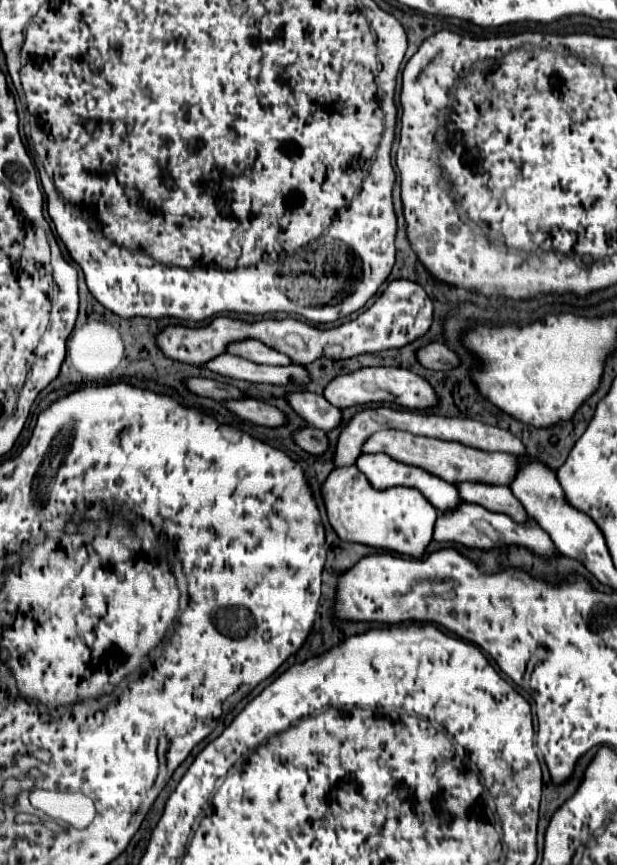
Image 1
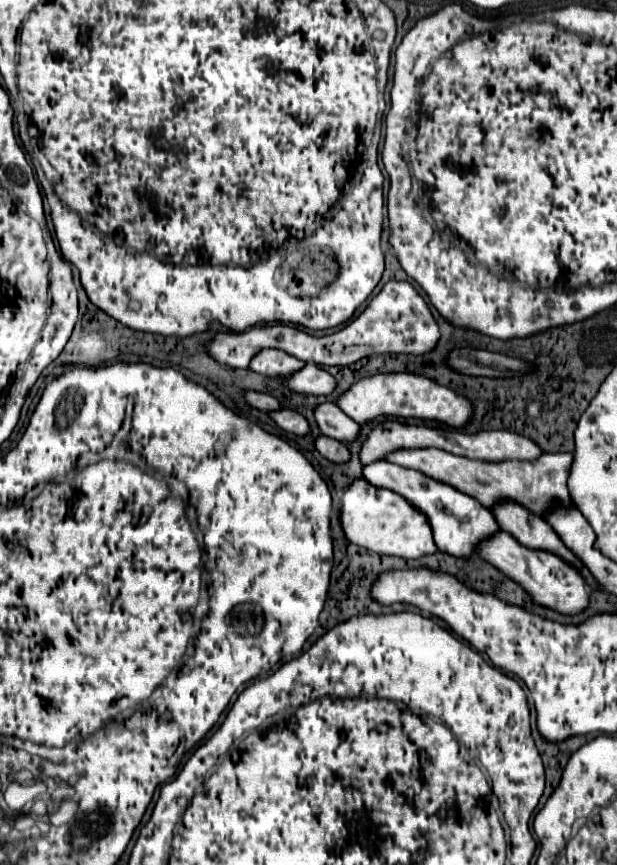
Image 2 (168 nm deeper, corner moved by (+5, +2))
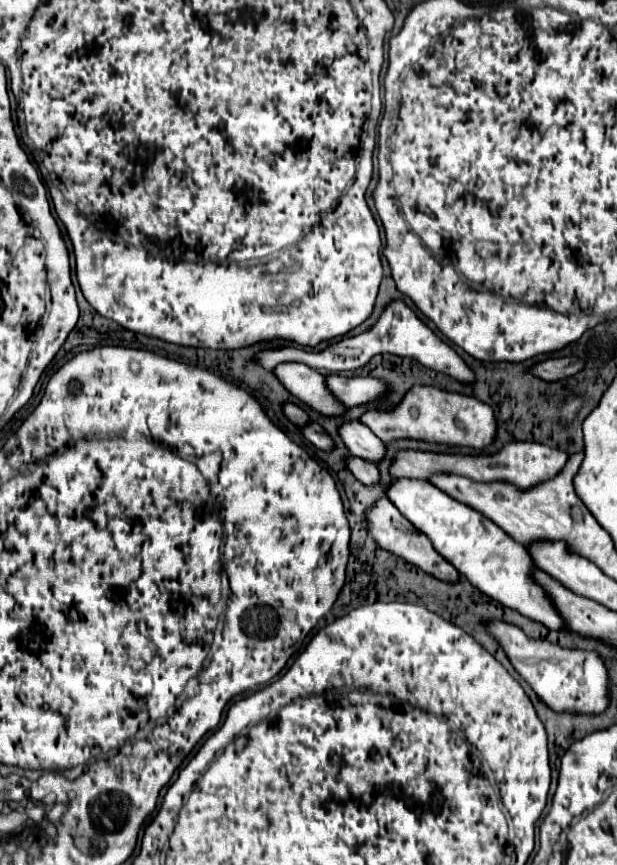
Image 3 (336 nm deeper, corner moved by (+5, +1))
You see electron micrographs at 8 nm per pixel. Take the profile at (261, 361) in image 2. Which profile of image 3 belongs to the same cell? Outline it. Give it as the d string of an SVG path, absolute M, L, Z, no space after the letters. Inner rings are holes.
M284 362L274 368L274 376L292 396L318 410L320 414L332 416L344 412L344 406L338 404L332 394L328 394L328 388L324 386L324 376L318 370L298 362Z

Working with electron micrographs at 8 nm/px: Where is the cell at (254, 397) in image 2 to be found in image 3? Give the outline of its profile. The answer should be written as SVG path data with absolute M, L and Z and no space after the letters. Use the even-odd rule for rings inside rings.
M282 404L282 412L296 426L304 426L310 420L308 414L300 406L296 406L296 404Z

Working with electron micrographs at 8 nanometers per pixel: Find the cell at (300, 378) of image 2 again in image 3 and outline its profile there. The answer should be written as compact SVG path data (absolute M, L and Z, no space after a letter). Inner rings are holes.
M336 374L326 376L326 388L344 406L356 406L356 404L370 402L374 398L384 396L386 392L384 382L376 378L360 378L360 376L346 378L346 376L336 376Z

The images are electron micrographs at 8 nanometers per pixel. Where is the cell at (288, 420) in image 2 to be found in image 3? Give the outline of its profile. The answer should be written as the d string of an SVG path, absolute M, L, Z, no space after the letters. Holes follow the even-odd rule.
M308 422L306 426L302 426L302 434L304 434L304 438L308 440L308 442L312 442L316 448L320 448L320 450L330 450L332 446L334 446L334 442L332 442L332 438L324 432L324 428L320 426L320 424L316 424L316 422Z

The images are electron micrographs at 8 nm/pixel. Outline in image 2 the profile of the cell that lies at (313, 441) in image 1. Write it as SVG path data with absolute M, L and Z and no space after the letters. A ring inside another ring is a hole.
M324 435L316 439L316 449L318 449L326 459L330 459L332 463L348 463L348 461L350 461L350 451L348 451L346 443L328 439L328 437L324 437Z

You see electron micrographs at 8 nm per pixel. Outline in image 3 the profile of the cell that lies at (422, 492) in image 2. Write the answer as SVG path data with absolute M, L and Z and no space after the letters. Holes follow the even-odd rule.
M394 478L392 484L386 488L390 502L406 516L416 530L424 532L434 548L462 574L466 576L472 586L496 598L496 602L518 610L526 618L548 626L550 630L560 630L566 624L560 616L556 616L556 608L552 606L550 598L540 590L532 578L530 570L534 568L530 554L520 546L520 542L512 540L512 536L504 534L500 526L494 526L492 520L484 518L484 514L472 510L470 506L462 506L448 494L436 490L426 480L412 480L412 478Z

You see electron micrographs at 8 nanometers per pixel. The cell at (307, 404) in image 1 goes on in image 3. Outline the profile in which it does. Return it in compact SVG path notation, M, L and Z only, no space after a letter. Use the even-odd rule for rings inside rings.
M344 422L338 428L338 436L354 456L360 456L370 462L378 462L384 456L384 442L360 422Z

